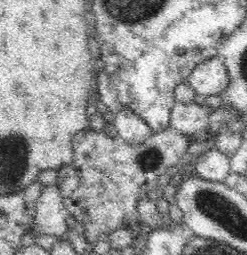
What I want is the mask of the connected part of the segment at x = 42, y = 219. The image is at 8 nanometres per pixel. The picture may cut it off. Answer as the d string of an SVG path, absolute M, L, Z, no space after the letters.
M45 185L32 211L32 231L39 235L63 237L68 231L69 217L58 185Z

